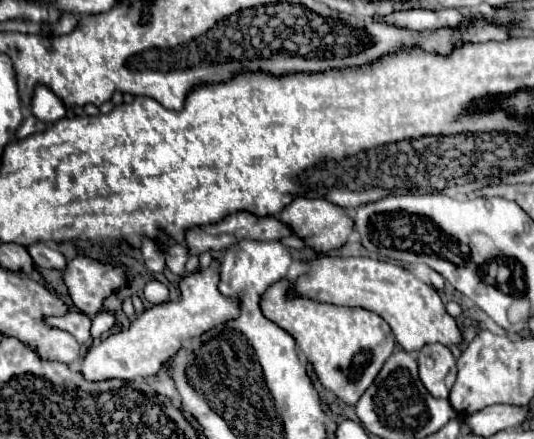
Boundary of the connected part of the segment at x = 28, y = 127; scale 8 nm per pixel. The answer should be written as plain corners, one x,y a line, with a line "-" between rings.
28,115
28,117
22,121
22,125
18,127
16,137
18,137
18,139
26,139
26,137
30,137
30,135
34,135
34,133
40,133
42,129
46,129
46,125
44,125
42,121
38,121
34,115

